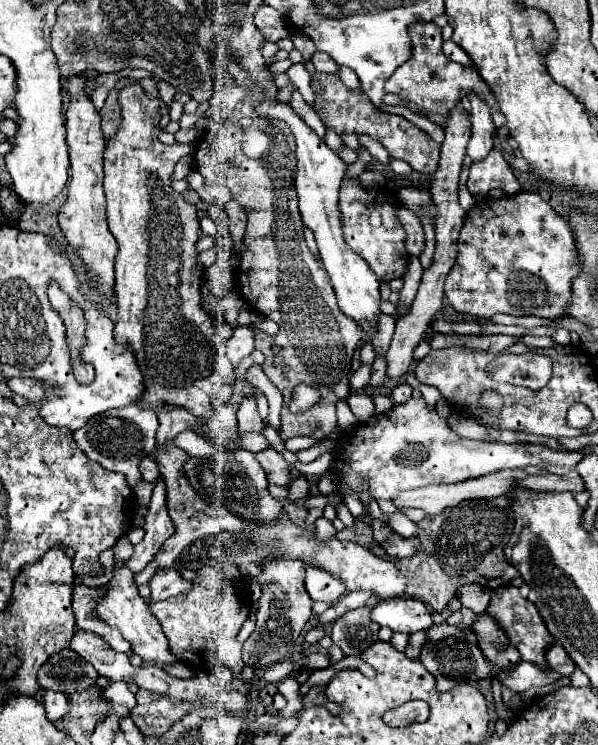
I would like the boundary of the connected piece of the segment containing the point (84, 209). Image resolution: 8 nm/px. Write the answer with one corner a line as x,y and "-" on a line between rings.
73,76
69,80
69,94
73,96
67,114
67,146
71,158
71,182
67,186
67,202
59,210
59,226
65,234
65,240
77,248
81,260
89,268
89,276
97,282
97,290
105,296
111,296
115,274
115,254
117,242
107,228
107,210
105,210
105,194
103,194
103,152
105,152
105,136
101,132
101,118
93,108
91,100
85,96
85,80
81,76

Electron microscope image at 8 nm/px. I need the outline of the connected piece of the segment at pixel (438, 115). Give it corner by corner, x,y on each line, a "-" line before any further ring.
413,22
413,24
409,24
409,36
411,36
411,56
409,56
409,60
405,64
401,64
393,72
393,76
389,76
389,80
385,82
385,92
393,92
393,94
399,94
399,96
407,98
409,102
417,104
419,110
429,120
433,120
435,124
443,126
447,116
449,116
449,112
455,108
455,104
469,90
473,90
491,106
491,114
493,114
495,126
501,128
505,124
505,116
501,116
489,86
483,82
483,78
477,74
477,70
461,66
461,64
449,60
443,54
441,28
435,22

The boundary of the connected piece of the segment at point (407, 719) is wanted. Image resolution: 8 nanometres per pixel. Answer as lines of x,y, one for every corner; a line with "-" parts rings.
413,700
389,710
383,716
383,722
391,728
397,728
397,726
409,726
413,722
425,722
427,716
429,716
429,706
421,700

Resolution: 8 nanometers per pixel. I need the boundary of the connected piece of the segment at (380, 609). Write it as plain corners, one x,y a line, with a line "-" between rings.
417,598
381,600
371,608
371,616
373,622
377,622
379,626
387,626
393,632
405,632
405,634
413,634
433,626
431,612

